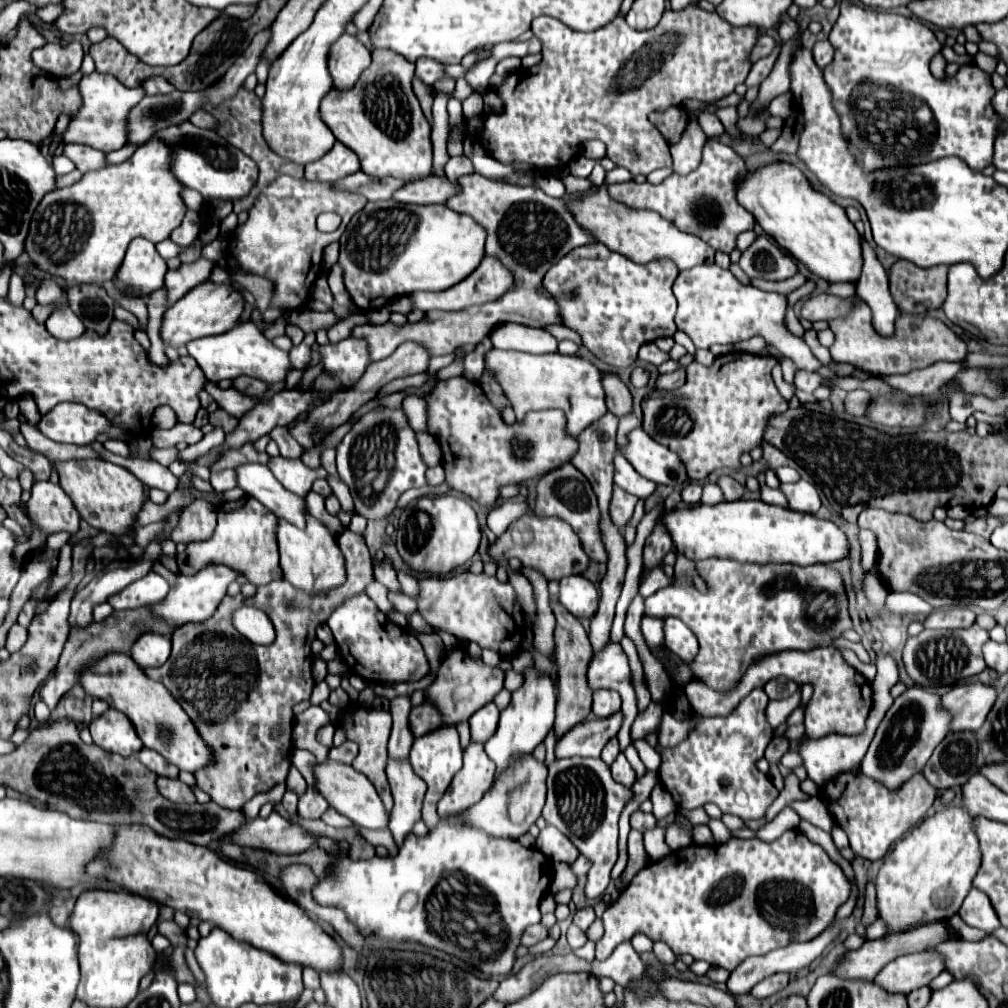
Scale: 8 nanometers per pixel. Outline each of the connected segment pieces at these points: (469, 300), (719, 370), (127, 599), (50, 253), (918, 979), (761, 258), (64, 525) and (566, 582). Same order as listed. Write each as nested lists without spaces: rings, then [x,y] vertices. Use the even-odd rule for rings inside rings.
[[[484,257],[482,263],[466,279],[462,279],[454,287],[444,289],[444,291],[436,291],[436,293],[416,293],[416,295],[410,295],[410,301],[412,301],[414,309],[424,311],[424,313],[434,311],[434,309],[460,311],[460,309],[466,309],[472,305],[484,305],[492,299],[498,299],[500,295],[504,295],[504,291],[508,291],[510,285],[512,285],[512,273],[508,269],[504,269],[504,265],[498,263],[498,259]]]
[[[742,351],[720,355],[710,367],[692,361],[686,367],[688,377],[682,387],[670,391],[652,387],[646,391],[642,401],[642,429],[658,443],[676,451],[694,481],[706,479],[716,469],[740,469],[740,455],[762,447],[770,419],[788,411],[788,403],[772,379],[776,365],[778,361],[772,357]],[[664,397],[670,397],[672,403],[646,407],[648,399]]]
[[[150,571],[146,577],[130,583],[128,587],[124,587],[120,593],[108,597],[108,603],[116,609],[136,609],[136,607],[146,607],[150,603],[156,603],[160,599],[164,599],[164,595],[168,593],[170,585],[164,577]]]
[[[150,139],[148,143],[140,145],[128,161],[84,173],[78,183],[46,193],[34,211],[30,231],[24,241],[24,253],[28,253],[30,263],[36,269],[54,279],[62,279],[66,285],[112,281],[132,239],[144,237],[152,243],[160,243],[168,239],[170,233],[182,223],[186,211],[186,205],[180,199],[182,185],[172,177],[174,175],[168,169],[168,147],[158,139]]]
[[[912,953],[896,957],[892,963],[882,967],[874,979],[876,985],[888,993],[908,995],[914,989],[928,985],[938,973],[944,971],[940,955],[934,953]]]
[[[758,235],[756,241],[742,251],[738,265],[750,279],[782,281],[796,275],[796,263],[792,263],[792,257],[784,255],[766,235]]]
[[[36,481],[32,485],[32,497],[26,505],[32,521],[36,521],[42,531],[68,531],[72,535],[78,531],[80,515],[60,485],[50,481]]]
[[[568,575],[560,579],[558,601],[578,619],[592,617],[598,609],[598,589],[584,575]]]

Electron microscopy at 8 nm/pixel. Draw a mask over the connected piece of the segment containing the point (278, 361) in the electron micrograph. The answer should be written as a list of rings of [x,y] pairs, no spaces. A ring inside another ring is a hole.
[[[252,321],[240,323],[234,329],[230,329],[228,333],[224,333],[224,335],[196,339],[196,341],[188,343],[186,349],[188,349],[190,357],[196,359],[196,363],[204,371],[206,379],[212,381],[212,383],[222,381],[222,379],[234,379],[234,377],[240,377],[240,375],[248,375],[248,377],[260,379],[268,387],[272,387],[276,383],[286,381],[286,375],[292,371],[290,353],[276,349],[264,337],[264,333],[256,327],[256,323],[252,323]]]

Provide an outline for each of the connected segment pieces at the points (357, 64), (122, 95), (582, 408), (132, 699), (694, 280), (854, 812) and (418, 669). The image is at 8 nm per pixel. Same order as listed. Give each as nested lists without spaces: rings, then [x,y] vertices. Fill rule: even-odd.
[[[344,33],[330,49],[328,57],[328,69],[334,79],[334,87],[340,91],[352,89],[362,71],[368,69],[368,63],[372,61],[370,51],[352,35]]]
[[[94,71],[82,77],[80,93],[84,103],[80,111],[70,119],[70,125],[64,133],[64,143],[84,143],[106,153],[124,147],[128,141],[128,111],[146,97],[146,91],[142,87],[128,89],[112,75]]]
[[[492,349],[486,355],[486,369],[496,373],[506,397],[512,401],[516,421],[522,423],[526,413],[540,409],[562,409],[566,415],[566,433],[578,437],[586,427],[606,415],[606,391],[602,387],[602,373],[578,355],[532,355],[520,351]]]
[[[112,653],[100,659],[100,663],[96,661],[90,671],[82,673],[80,683],[94,699],[104,699],[110,707],[122,711],[132,721],[144,747],[158,751],[164,759],[168,759],[168,763],[176,765],[178,769],[196,773],[208,763],[214,763],[212,747],[204,743],[196,725],[192,723],[192,719],[188,719],[176,697],[160,681],[146,677],[130,655]]]
[[[696,265],[680,271],[672,289],[678,299],[676,327],[684,331],[698,349],[708,349],[716,343],[738,343],[760,335],[766,343],[790,357],[798,369],[816,371],[822,367],[822,363],[810,353],[808,345],[784,327],[786,299],[782,295],[762,291],[754,285],[742,285],[730,271],[724,271],[718,265]]]
[[[920,771],[920,773],[914,773],[914,775],[912,775],[906,783],[902,783],[896,791],[892,791],[892,789],[884,787],[882,783],[876,783],[876,779],[868,779],[868,777],[864,777],[864,775],[858,779],[858,785],[862,785],[862,791],[856,791],[856,793],[822,793],[820,797],[826,801],[828,811],[830,811],[832,819],[834,819],[834,823],[848,835],[852,851],[854,851],[856,855],[868,859],[868,861],[878,861],[878,859],[882,859],[882,857],[888,853],[888,849],[890,849],[890,845],[892,845],[894,841],[898,841],[912,825],[916,825],[918,821],[924,819],[926,811],[932,807],[932,803],[934,803],[936,797],[938,797],[936,787],[932,787],[932,785],[924,779],[924,773],[922,773],[922,771]]]
[[[366,593],[344,599],[344,603],[340,603],[340,607],[336,607],[330,615],[328,625],[334,633],[340,657],[350,667],[350,673],[356,673],[368,681],[414,683],[430,671],[420,641],[410,631],[392,625]]]

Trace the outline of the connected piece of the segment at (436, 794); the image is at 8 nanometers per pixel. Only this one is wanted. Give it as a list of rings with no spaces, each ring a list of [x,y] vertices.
[[[440,727],[428,735],[414,739],[410,763],[416,771],[416,775],[420,775],[428,785],[428,791],[424,797],[424,807],[422,807],[422,819],[428,825],[428,829],[432,829],[440,819],[436,813],[436,803],[440,801],[440,797],[448,789],[456,771],[460,771],[460,767],[462,767],[462,747],[460,747],[460,739],[458,739],[458,731],[454,727]]]

